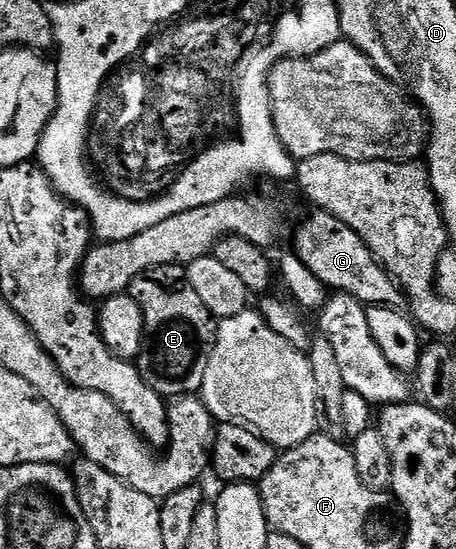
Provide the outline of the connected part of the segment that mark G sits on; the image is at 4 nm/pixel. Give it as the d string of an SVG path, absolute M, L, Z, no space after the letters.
M312 212L312 215L296 230L296 250L294 250L294 254L295 257L302 260L302 264L306 264L306 268L310 268L310 272L314 272L314 276L318 276L318 280L329 291L349 294L365 304L391 306L393 308L401 305L399 302L400 298L402 302L402 291L396 279L372 255L370 248L362 240L362 236L358 236L358 232L354 232L354 228L342 224L342 220L338 220L333 214Z

